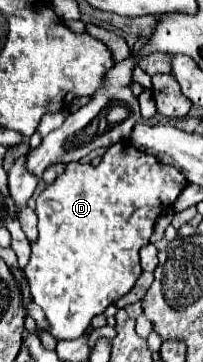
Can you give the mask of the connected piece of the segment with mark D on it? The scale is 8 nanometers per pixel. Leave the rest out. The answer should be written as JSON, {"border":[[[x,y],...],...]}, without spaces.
{"border":[[[127,141],[111,145],[97,167],[69,163],[65,173],[59,175],[53,185],[47,185],[37,197],[35,211],[39,217],[39,237],[31,243],[31,261],[23,271],[29,279],[33,301],[45,311],[49,335],[57,341],[81,337],[89,329],[93,317],[101,315],[115,299],[133,289],[143,271],[139,265],[139,249],[149,243],[155,221],[165,209],[165,203],[173,205],[185,185],[187,179],[175,167],[137,151]]]}

